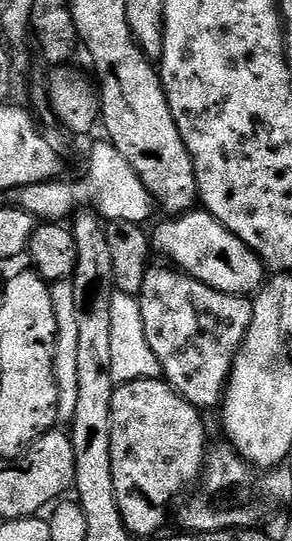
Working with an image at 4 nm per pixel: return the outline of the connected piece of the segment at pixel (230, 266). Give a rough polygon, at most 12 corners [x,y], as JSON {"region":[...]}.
{"region":[[205,211],[171,216],[152,245],[173,268],[249,298],[264,262]]}

